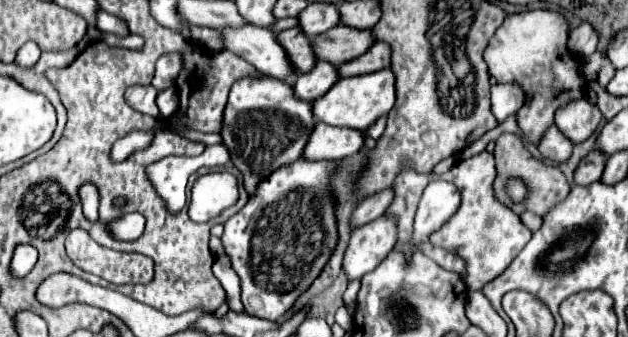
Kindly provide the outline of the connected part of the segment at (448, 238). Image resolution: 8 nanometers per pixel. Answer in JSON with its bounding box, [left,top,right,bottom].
[431,151,531,291]

